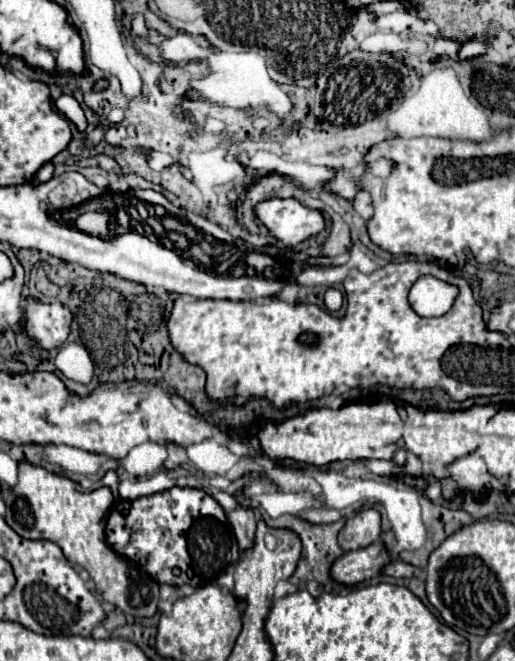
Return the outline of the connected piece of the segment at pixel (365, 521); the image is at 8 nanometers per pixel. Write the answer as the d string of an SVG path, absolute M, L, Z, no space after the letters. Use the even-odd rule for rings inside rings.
M362 510L348 518L338 534L338 544L344 552L360 550L378 542L380 538L380 514L376 510Z

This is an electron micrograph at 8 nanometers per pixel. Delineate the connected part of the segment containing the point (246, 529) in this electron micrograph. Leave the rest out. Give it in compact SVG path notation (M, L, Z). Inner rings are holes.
M238 508L232 514L228 514L228 520L230 520L232 528L234 528L240 552L246 552L248 548L252 548L254 534L256 534L256 522L258 522L254 510Z

